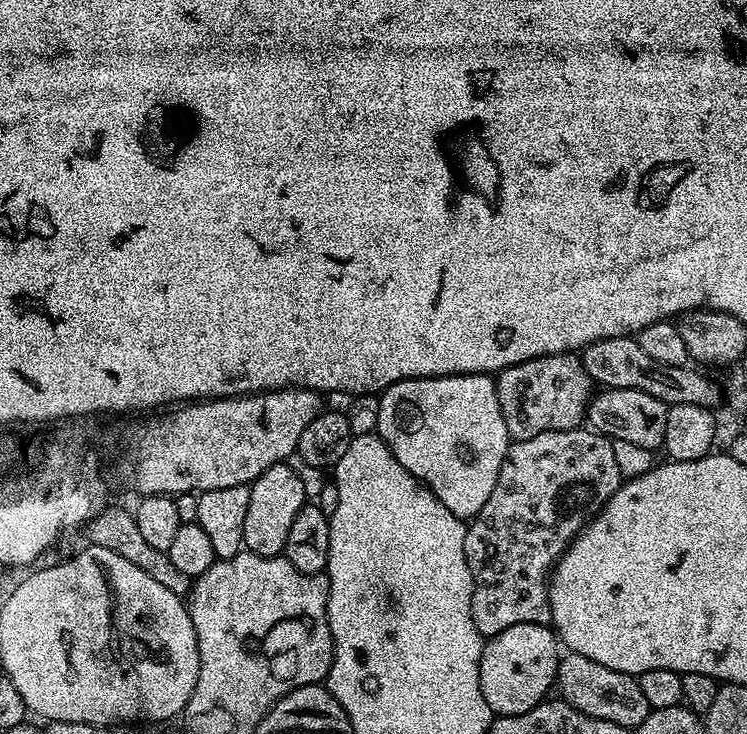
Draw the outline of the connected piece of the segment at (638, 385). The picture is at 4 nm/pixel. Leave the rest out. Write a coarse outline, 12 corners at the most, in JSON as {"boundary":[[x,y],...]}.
{"boundary":[[631,335],[595,340],[593,385],[711,410],[719,390],[692,366],[662,366]]}

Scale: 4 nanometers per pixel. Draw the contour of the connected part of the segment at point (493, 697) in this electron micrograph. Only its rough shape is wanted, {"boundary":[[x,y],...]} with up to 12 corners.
{"boundary":[[510,626],[485,643],[480,689],[517,716],[556,684],[555,631]]}

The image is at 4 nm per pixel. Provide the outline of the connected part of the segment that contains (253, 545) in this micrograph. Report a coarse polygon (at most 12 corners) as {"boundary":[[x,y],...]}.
{"boundary":[[291,463],[250,485],[245,549],[281,555],[305,502]]}

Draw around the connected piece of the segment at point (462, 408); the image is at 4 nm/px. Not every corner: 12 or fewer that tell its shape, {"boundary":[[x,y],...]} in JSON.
{"boundary":[[495,379],[400,380],[375,435],[475,518],[510,443]]}

